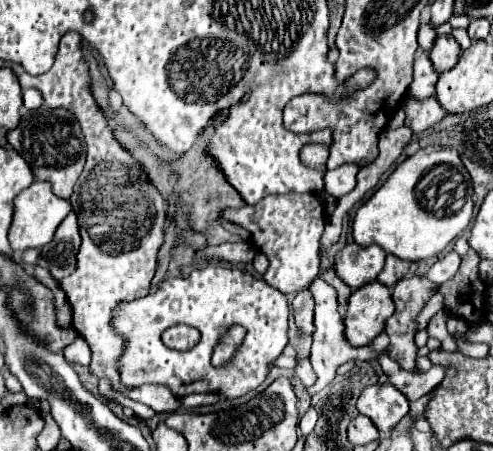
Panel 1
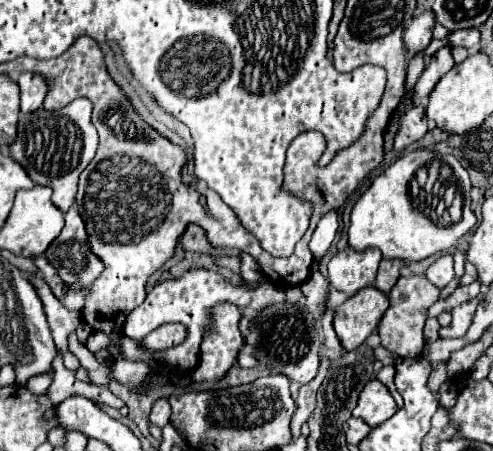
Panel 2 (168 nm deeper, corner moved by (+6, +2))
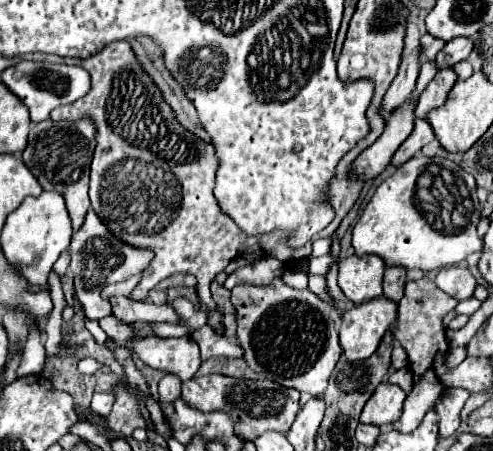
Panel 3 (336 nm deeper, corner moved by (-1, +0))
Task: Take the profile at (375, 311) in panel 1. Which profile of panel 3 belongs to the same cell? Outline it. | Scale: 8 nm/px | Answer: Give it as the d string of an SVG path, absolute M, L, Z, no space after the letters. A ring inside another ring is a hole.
M387 297L355 305L341 315L339 343L347 361L367 359L397 317L397 303Z

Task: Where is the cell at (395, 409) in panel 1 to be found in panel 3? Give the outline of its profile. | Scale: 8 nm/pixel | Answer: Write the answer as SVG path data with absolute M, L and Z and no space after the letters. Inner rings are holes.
M389 381L379 383L375 393L363 407L361 423L371 423L377 427L395 423L403 413L403 401L405 401L405 391L399 385L393 385Z

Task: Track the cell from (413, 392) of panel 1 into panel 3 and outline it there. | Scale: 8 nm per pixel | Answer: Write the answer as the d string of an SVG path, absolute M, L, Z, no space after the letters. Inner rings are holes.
M403 367L403 369L397 369L395 373L391 373L389 375L389 381L391 383L395 383L395 385L399 385L405 393L409 393L411 391L411 369L409 367Z

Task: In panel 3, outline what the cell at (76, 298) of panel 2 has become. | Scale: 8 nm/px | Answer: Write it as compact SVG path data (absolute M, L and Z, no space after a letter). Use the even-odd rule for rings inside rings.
M142 274L133 275L132 278L126 281L107 285L103 288L101 296L104 299L109 299L112 296L128 296L131 291L138 285L141 280Z

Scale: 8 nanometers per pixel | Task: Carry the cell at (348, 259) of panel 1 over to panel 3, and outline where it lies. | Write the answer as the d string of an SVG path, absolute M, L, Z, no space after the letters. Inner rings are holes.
M351 255L339 261L339 287L355 305L381 297L385 261L379 255Z

